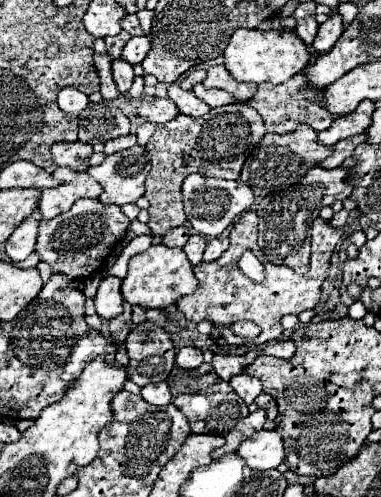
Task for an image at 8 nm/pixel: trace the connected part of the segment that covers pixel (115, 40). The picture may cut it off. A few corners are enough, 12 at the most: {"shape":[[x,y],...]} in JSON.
{"shape":[[123,30],[113,38],[105,38],[107,52],[113,60],[119,58],[129,34]]}

